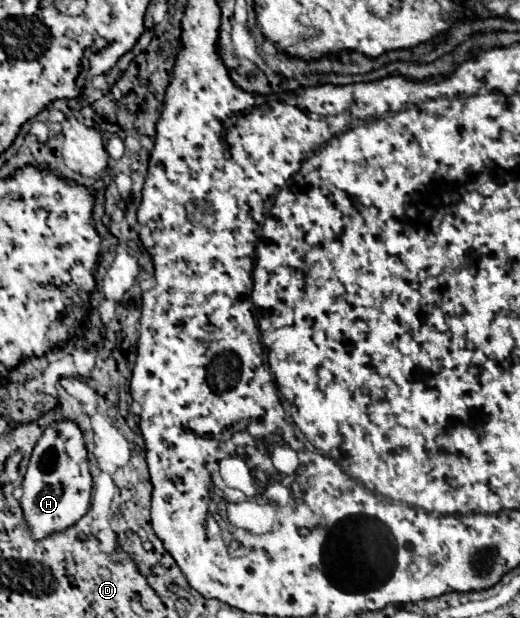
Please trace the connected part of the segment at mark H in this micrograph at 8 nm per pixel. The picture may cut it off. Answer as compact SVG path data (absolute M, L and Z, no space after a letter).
M56 421L44 429L34 447L22 489L24 493L20 505L32 539L44 539L52 533L62 533L86 515L90 509L92 477L88 469L88 451L82 441L82 431L76 423Z

